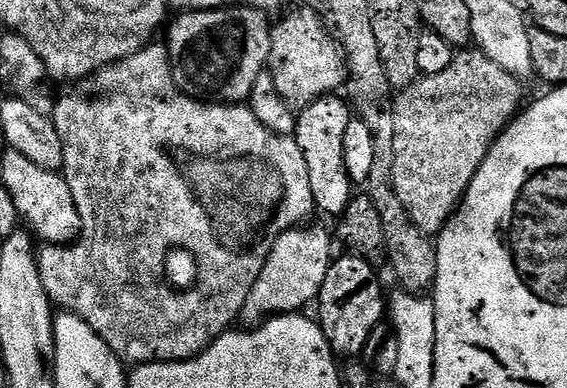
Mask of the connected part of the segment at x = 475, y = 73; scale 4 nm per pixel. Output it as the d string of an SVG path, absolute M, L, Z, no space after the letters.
M467 47L456 52L453 63L449 63L445 71L428 77L420 76L394 98L393 183L401 203L405 203L405 211L409 211L409 219L417 223L421 232L437 235L455 214L493 143L520 112L524 104L523 85L524 82L505 71L505 67L493 63L489 55L479 52L478 48Z

